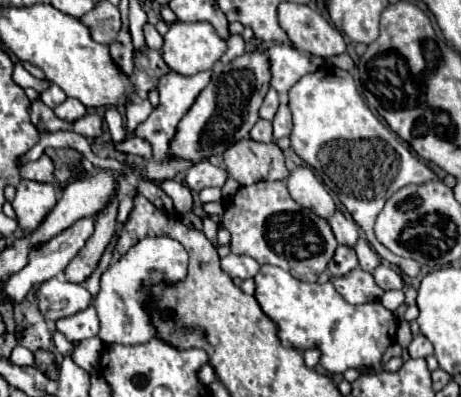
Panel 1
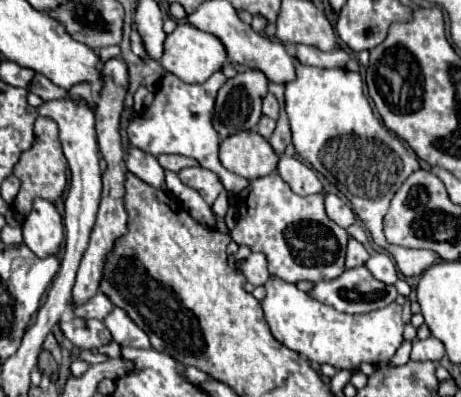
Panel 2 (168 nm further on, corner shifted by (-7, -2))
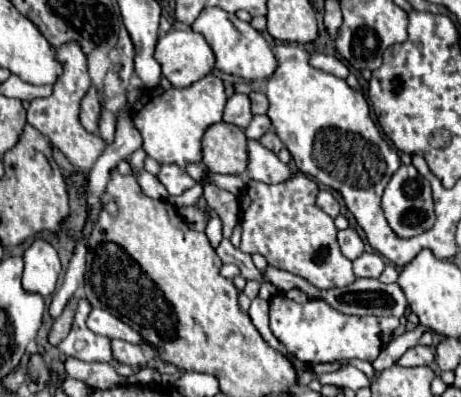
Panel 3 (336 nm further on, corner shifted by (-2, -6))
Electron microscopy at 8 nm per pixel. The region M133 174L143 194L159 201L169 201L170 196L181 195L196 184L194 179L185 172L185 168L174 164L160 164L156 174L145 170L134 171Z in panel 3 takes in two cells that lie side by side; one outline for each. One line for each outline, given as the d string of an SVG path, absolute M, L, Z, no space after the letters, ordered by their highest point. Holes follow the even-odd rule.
M160 164L156 179L164 185L169 196L181 195L185 190L191 189L196 184L194 179L185 172L185 168L174 164Z
M145 170L140 172L134 171L136 183L139 183L144 195L151 197L153 200L169 201L169 192L164 185L156 179L156 174L149 173Z

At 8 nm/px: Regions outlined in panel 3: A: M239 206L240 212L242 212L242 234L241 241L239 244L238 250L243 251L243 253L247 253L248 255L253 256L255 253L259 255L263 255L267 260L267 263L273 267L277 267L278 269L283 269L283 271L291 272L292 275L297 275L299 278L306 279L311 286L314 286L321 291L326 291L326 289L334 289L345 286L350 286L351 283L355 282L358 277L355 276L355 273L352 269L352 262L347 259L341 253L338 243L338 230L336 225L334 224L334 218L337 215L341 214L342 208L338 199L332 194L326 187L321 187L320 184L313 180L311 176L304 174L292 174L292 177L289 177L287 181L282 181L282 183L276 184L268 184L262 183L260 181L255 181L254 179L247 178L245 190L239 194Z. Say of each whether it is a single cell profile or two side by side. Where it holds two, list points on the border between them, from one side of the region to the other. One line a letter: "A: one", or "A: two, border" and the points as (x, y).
A: two, border (321, 187), (315, 195), (315, 205), (333, 218)

